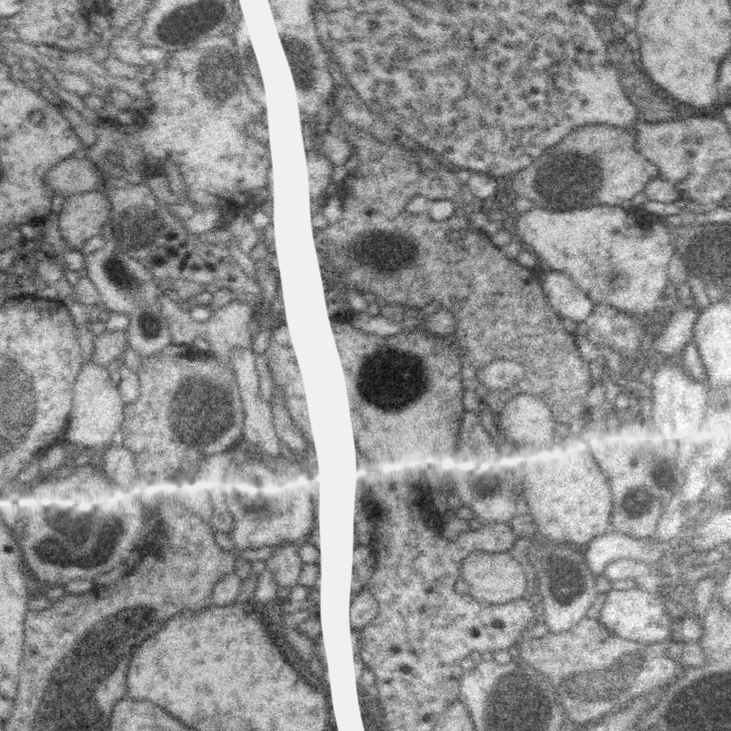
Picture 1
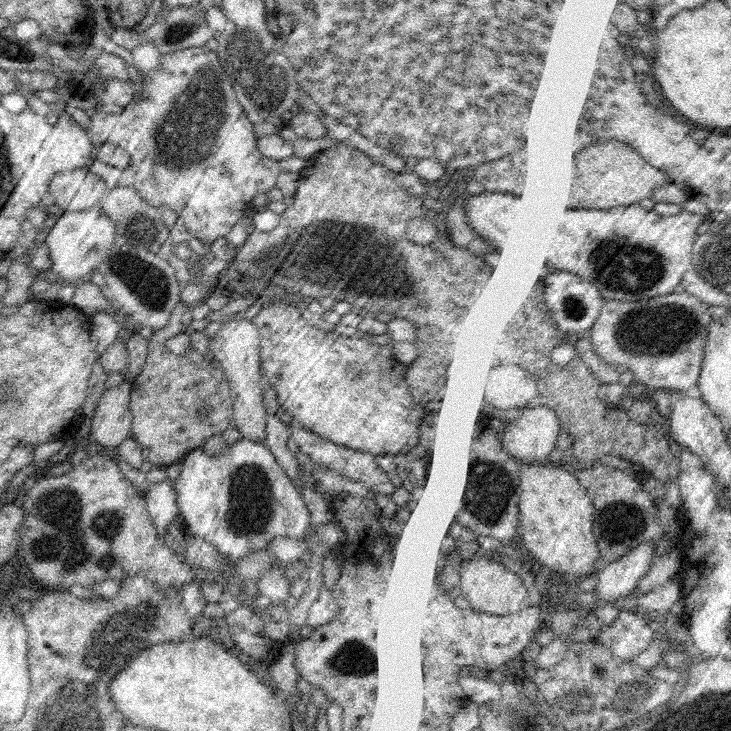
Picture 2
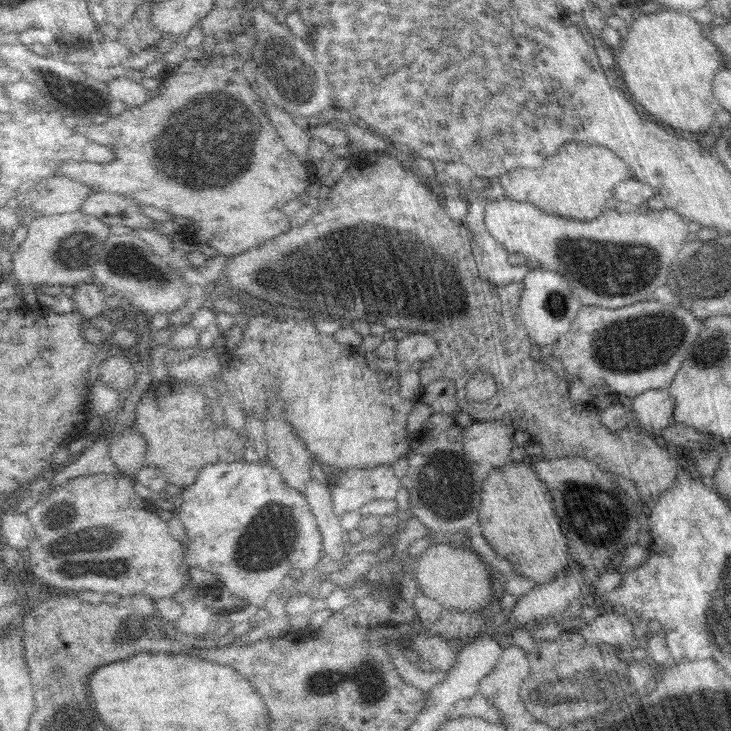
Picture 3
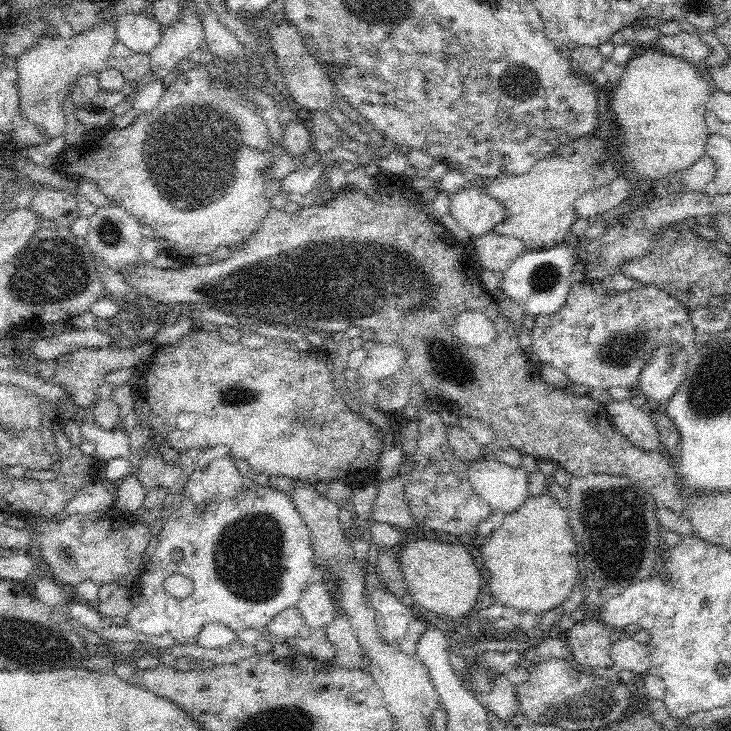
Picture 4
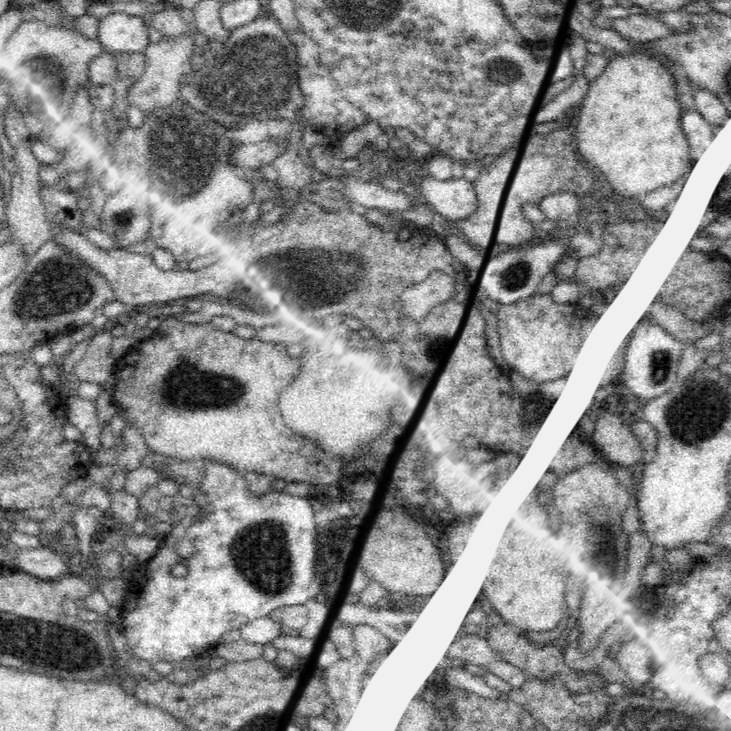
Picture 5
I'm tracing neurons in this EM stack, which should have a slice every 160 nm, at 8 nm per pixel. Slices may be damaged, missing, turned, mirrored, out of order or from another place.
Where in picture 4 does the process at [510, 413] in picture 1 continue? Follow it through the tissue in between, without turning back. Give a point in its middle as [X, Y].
[502, 488]

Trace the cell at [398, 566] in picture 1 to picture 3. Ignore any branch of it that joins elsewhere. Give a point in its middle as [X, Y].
[338, 676]

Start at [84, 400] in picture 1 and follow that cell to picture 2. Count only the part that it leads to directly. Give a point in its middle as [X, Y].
[112, 425]

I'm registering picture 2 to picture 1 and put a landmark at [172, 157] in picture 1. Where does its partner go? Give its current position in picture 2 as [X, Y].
[176, 157]

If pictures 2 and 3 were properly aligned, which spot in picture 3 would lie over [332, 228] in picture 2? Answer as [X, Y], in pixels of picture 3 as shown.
[373, 235]

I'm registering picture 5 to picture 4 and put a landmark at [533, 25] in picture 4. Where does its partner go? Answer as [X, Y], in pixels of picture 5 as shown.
[517, 12]

